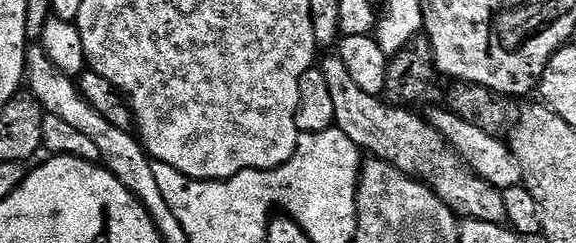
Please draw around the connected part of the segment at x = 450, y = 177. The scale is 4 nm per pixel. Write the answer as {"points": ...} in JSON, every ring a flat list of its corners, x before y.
{"points":[[331,53,320,60,319,68,328,86,332,98,334,126,362,152,388,165,409,177,420,180,437,194,447,207,462,220,491,223,494,226,506,226,508,215,502,190,481,179,464,164,458,152,444,137,414,110,404,106,394,106,380,96,369,95,353,80,349,69,338,55]]}

